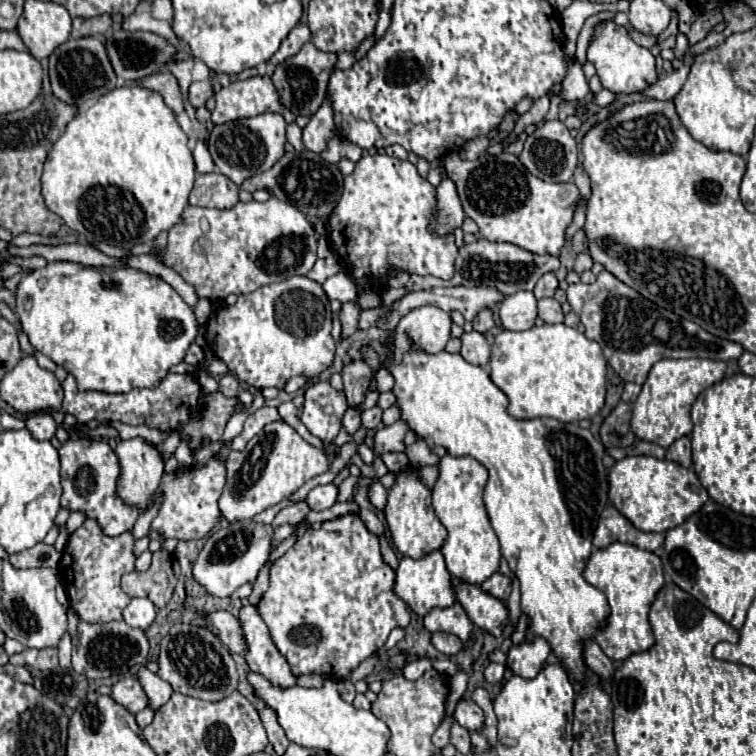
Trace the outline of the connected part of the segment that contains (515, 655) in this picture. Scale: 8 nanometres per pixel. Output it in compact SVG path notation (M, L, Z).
M544 638L524 640L510 648L506 666L512 668L514 674L518 674L518 676L534 678L540 672L540 668L546 664L550 652L552 650L548 646L548 640L544 640Z

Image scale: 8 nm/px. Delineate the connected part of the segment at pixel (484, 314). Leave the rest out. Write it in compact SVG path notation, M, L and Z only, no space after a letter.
M480 310L480 314L476 314L472 324L478 332L482 332L482 334L488 332L494 326L494 312L492 310Z

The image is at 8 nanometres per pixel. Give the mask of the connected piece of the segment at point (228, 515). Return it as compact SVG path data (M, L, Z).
M276 420L264 426L262 438L252 438L242 452L230 452L226 460L226 486L220 498L222 516L230 522L252 518L272 504L286 500L306 480L328 470L328 456L322 448L308 444L290 424Z

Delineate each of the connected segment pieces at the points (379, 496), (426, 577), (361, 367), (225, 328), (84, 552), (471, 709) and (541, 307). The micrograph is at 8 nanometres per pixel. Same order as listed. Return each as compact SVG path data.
M374 482L374 484L370 486L370 490L368 490L368 498L370 498L370 502L374 504L374 508L382 510L382 508L386 506L386 488L384 488L380 482Z
M434 550L422 558L402 558L398 568L396 568L396 582L394 582L394 592L400 600L404 600L416 614L424 616L428 614L432 608L448 608L456 602L454 592L452 592L452 584L450 584L452 576L444 564L444 558L440 554L440 550Z
M352 360L344 366L342 380L344 380L344 392L348 396L350 406L358 406L364 402L364 396L372 378L374 378L374 372L364 360Z
M292 276L284 282L262 286L252 294L238 296L234 306L224 306L212 316L212 324L208 322L206 340L212 346L214 354L236 372L238 380L246 382L254 388L282 388L284 382L292 376L316 376L324 368L328 368L334 360L334 340L330 336L332 316L330 304L322 290L322 286L306 276Z
M86 520L82 528L78 528L68 538L68 546L60 560L60 580L66 586L70 606L76 614L86 622L110 622L120 620L122 610L130 602L130 596L120 588L120 576L124 572L134 570L134 554L132 554L134 538L132 534L120 534L116 538L104 536L100 526L94 520Z
M460 700L454 710L454 718L456 722L460 722L460 726L464 726L470 732L480 732L484 728L484 712L472 700Z
M554 298L538 300L538 316L548 324L556 324L556 322L564 320L564 312L560 308L560 302L556 302Z

